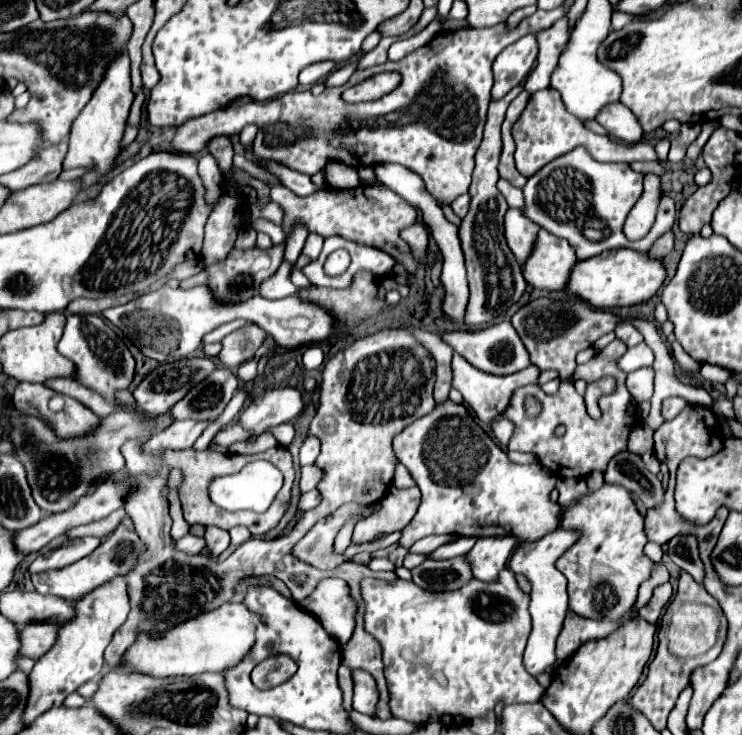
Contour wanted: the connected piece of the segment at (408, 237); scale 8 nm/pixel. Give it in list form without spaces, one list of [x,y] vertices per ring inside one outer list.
[[[416,222],[416,224],[408,226],[408,228],[404,228],[400,234],[402,234],[402,238],[410,244],[414,256],[416,256],[418,260],[426,262],[426,248],[428,248],[428,240],[430,240],[428,228],[424,228],[422,222]]]

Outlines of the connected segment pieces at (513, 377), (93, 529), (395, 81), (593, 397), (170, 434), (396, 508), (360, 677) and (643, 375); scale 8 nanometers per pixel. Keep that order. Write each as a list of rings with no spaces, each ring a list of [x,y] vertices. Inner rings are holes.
[[[454,354],[452,370],[454,370],[452,386],[462,392],[464,400],[470,404],[470,408],[476,412],[476,416],[478,416],[482,422],[492,422],[494,418],[498,418],[498,416],[506,410],[512,392],[514,392],[518,386],[536,384],[536,382],[538,382],[538,374],[540,374],[540,370],[536,370],[536,366],[528,366],[528,368],[524,368],[524,370],[520,370],[520,372],[514,372],[514,374],[508,374],[508,376],[494,376],[494,374],[488,374],[488,372],[482,372],[482,370],[478,370],[478,368],[474,368],[474,366],[472,366],[470,362],[466,362],[460,354]]]
[[[120,508],[118,511],[111,513],[111,515],[100,521],[78,526],[69,530],[66,532],[65,536],[70,540],[88,535],[101,538],[108,535],[110,532],[113,532],[124,517],[125,510]]]
[[[382,72],[376,74],[374,78],[368,78],[352,88],[346,88],[342,94],[342,100],[348,104],[356,104],[356,102],[370,102],[370,100],[378,100],[386,94],[390,94],[398,84],[400,84],[400,74],[398,72]]]
[[[606,375],[600,380],[587,385],[586,408],[588,408],[588,414],[592,418],[600,418],[602,413],[598,405],[598,399],[600,396],[611,393],[614,389],[613,383],[614,381],[612,381],[611,376]]]
[[[172,422],[168,428],[150,438],[148,450],[166,450],[166,448],[188,448],[196,442],[202,430],[208,424],[204,422]]]
[[[390,486],[380,502],[382,502],[382,510],[378,514],[372,514],[356,524],[354,534],[352,534],[354,544],[366,544],[384,534],[402,530],[414,518],[418,510],[420,490],[418,486],[408,488],[408,490]]]
[[[352,670],[352,682],[354,682],[354,700],[352,708],[362,714],[376,714],[376,702],[378,702],[378,690],[376,682],[372,682],[370,674],[364,674],[364,670]]]
[[[652,366],[640,368],[640,370],[632,372],[632,374],[628,374],[626,386],[628,386],[632,398],[638,404],[648,402],[652,398],[652,388],[654,388],[654,370],[652,370]]]

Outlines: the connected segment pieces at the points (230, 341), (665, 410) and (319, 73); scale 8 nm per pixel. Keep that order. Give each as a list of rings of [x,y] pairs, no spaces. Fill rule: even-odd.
[[[256,324],[244,326],[244,328],[228,334],[222,340],[222,350],[216,358],[226,368],[238,368],[246,360],[254,358],[256,350],[262,346],[264,338],[266,338],[266,332],[262,328],[258,328]]]
[[[676,396],[666,398],[666,400],[664,400],[664,406],[662,406],[662,416],[664,416],[664,420],[672,420],[672,418],[678,416],[686,406],[688,406],[688,402],[686,402],[684,398],[676,398]]]
[[[324,60],[324,62],[314,62],[314,64],[306,66],[306,68],[300,72],[300,86],[310,88],[310,86],[316,84],[318,80],[326,78],[332,70],[336,70],[336,64],[334,64],[334,62],[328,62],[328,60]]]

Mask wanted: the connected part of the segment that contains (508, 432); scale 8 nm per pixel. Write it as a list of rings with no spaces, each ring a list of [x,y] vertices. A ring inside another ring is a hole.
[[[494,420],[492,422],[492,432],[494,432],[494,436],[498,438],[498,442],[504,446],[504,444],[508,444],[508,438],[512,436],[512,424],[508,422],[508,420]]]

